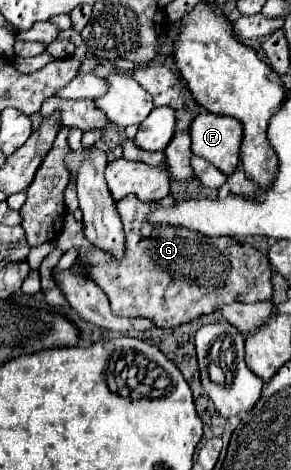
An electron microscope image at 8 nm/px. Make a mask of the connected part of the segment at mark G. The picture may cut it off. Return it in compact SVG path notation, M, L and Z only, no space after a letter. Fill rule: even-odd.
M138 198L116 202L126 232L126 254L120 260L112 258L112 254L104 254L104 250L94 250L84 238L82 222L76 222L72 214L66 216L58 236L58 248L62 252L78 246L78 258L88 258L88 262L92 262L92 280L110 298L114 314L144 316L160 328L174 328L202 314L210 314L222 304L272 300L272 270L264 252L232 238L212 240L200 238L200 234L192 234L192 230L148 226L146 220L152 206L156 206L156 202L146 204Z

